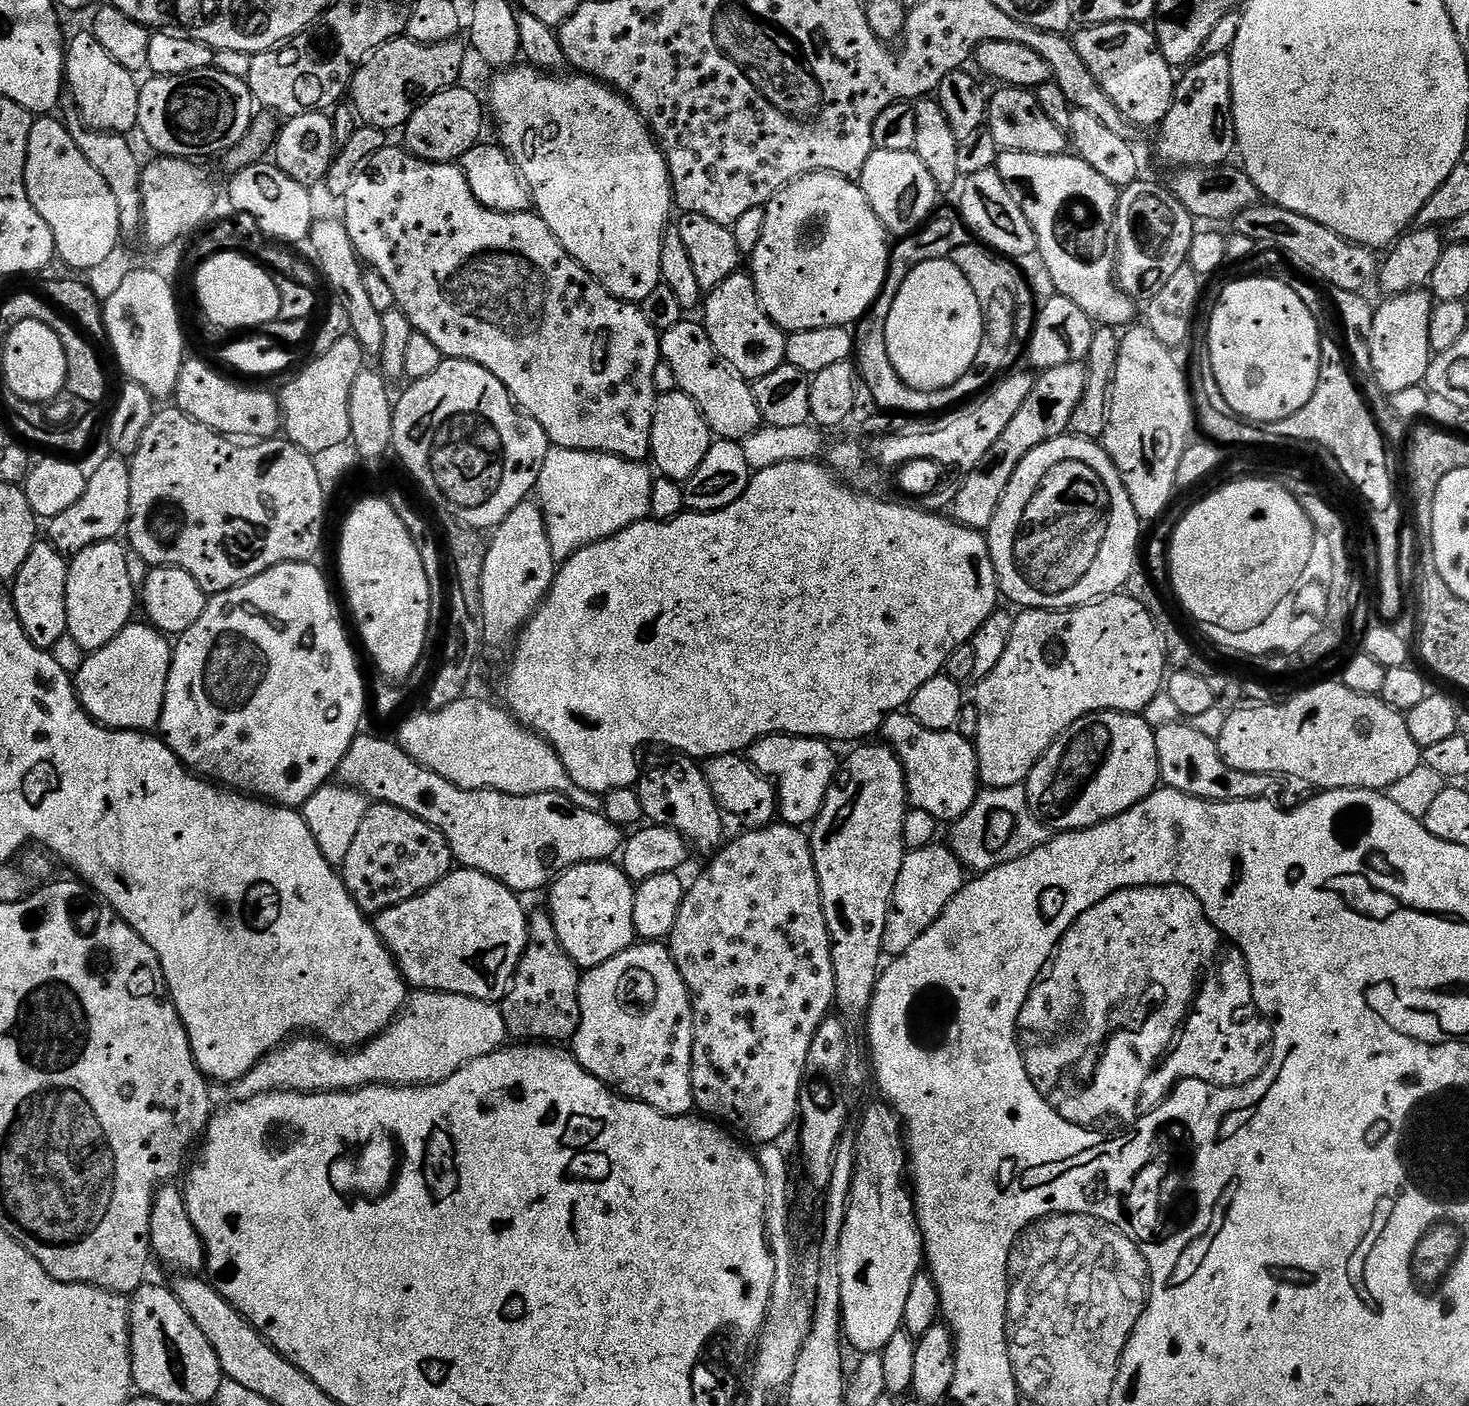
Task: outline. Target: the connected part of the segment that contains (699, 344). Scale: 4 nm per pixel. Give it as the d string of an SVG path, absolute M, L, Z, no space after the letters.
M685 318L678 322L678 326L670 326L670 330L663 332L660 337L660 354L663 363L674 370L677 389L685 392L702 410L713 437L742 442L761 427L752 384L738 374L738 370L734 370L734 366L730 366L730 362L726 362L718 350L714 350L703 323L696 321L695 324L692 318Z

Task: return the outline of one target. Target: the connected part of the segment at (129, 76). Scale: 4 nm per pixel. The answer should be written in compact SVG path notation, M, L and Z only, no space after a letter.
M84 30L76 37L69 39L66 44L64 58L66 73L66 88L72 92L72 100L76 103L75 111L82 117L89 128L96 128L99 132L131 133L138 125L138 98L140 84L133 73L127 72L105 48L98 43L91 31Z

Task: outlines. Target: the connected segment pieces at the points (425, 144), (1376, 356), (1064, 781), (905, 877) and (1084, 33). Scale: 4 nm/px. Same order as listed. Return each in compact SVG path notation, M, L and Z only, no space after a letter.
M447 88L422 102L414 110L402 129L403 147L413 156L435 164L450 164L459 161L476 144L481 143L480 131L484 128L486 108L481 100L468 88Z
M1417 290L1403 292L1397 296L1384 298L1378 304L1374 314L1374 326L1368 332L1370 338L1370 358L1372 359L1371 379L1376 379L1376 384L1385 394L1391 394L1398 390L1410 390L1421 387L1428 375L1428 367L1432 365L1434 355L1430 346L1430 314L1434 300L1427 291Z
M1092 712L1083 716L1074 726L1070 726L1057 740L1045 750L1043 758L1034 766L1034 770L1027 778L1028 805L1033 814L1047 824L1049 829L1074 832L1081 828L1093 828L1095 824L1104 824L1113 820L1126 810L1130 810L1138 802L1142 802L1151 792L1156 791L1161 783L1160 767L1158 766L1158 746L1156 745L1156 729L1150 727L1144 721L1143 715L1130 712Z
M933 842L924 848L905 851L902 870L898 870L898 882L894 882L892 905L888 907L885 953L905 952L944 912L945 906L964 888L965 883L966 869L951 847L944 845L943 848L940 842Z
M1110 22L1109 24L1093 24L1079 29L1080 33L1074 36L1074 43L1082 62L1094 74L1094 78L1110 94L1110 102L1118 106L1118 110L1133 124L1152 124L1158 126L1166 118L1172 105L1172 96L1176 93L1177 77L1172 77L1173 65L1166 62L1160 52L1160 43L1151 31L1147 32L1144 24L1131 24L1130 22Z

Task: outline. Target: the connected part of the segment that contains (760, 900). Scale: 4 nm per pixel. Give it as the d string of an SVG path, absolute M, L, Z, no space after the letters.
M773 822L767 828L754 828L743 834L745 836L740 836L737 840L730 841L731 839L729 839L711 857L711 859L713 858L712 865L693 884L687 885L684 901L678 910L678 918L674 922L672 935L666 941L666 947L671 952L678 970L686 982L688 993L692 996L692 1012L694 1013L692 1089L696 1108L705 1117L711 1118L713 1121L727 1126L733 1133L739 1134L749 1145L759 1146L777 1143L781 1139L779 1136L791 1124L793 1127L797 1123L800 1110L800 1087L806 1070L806 1054L810 1054L810 1042L814 1042L814 1034L818 1030L818 1026L823 1022L825 1016L833 1011L836 987L834 986L834 966L832 965L832 939L828 933L820 901L818 874L812 857L812 842L809 833L804 828L795 828L783 822Z

